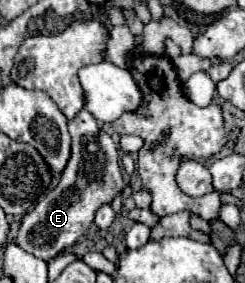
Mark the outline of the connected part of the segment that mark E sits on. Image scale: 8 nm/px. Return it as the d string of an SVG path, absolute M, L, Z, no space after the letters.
M80 110L72 120L68 120L68 130L72 136L70 160L60 174L58 184L50 192L42 194L36 206L24 214L16 236L16 244L44 262L58 256L64 248L70 248L94 222L96 210L104 204L112 204L116 194L122 194L126 186L118 164L116 144L90 112Z

